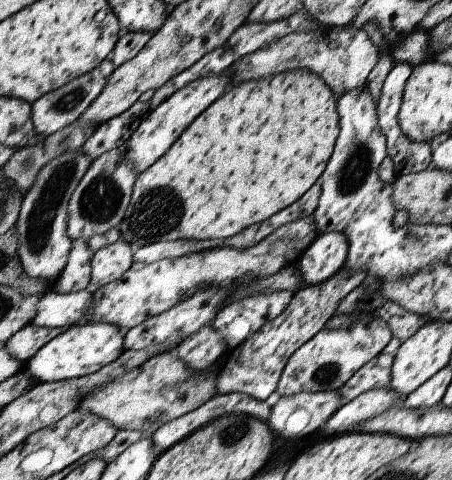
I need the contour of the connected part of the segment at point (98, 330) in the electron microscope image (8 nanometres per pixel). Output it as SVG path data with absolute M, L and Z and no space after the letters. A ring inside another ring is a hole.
M88 323L70 326L67 331L47 342L26 362L24 370L35 382L51 383L80 378L98 372L118 360L124 352L124 332L110 323Z

